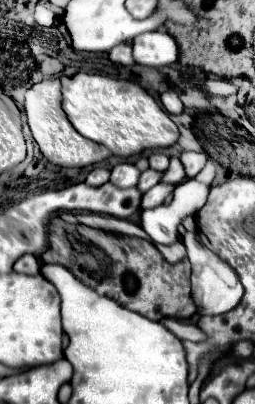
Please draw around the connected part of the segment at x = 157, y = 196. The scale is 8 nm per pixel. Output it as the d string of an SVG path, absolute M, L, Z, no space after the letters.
M156 183L152 189L148 189L142 195L142 209L150 209L150 207L156 207L156 205L162 205L166 199L172 197L176 187L178 185L174 185L174 183Z

